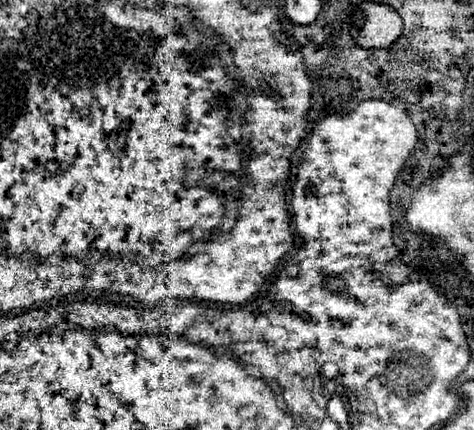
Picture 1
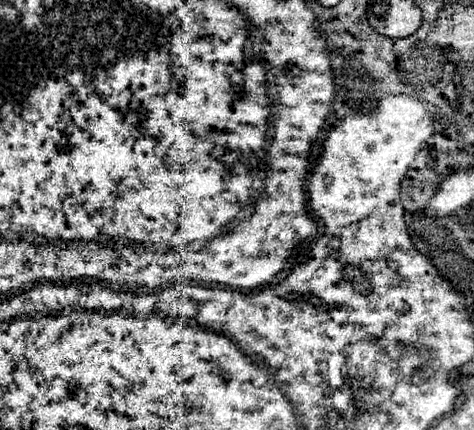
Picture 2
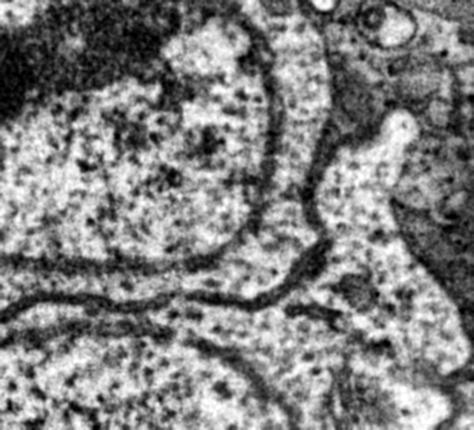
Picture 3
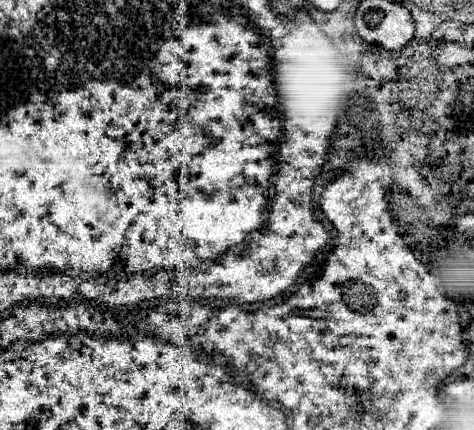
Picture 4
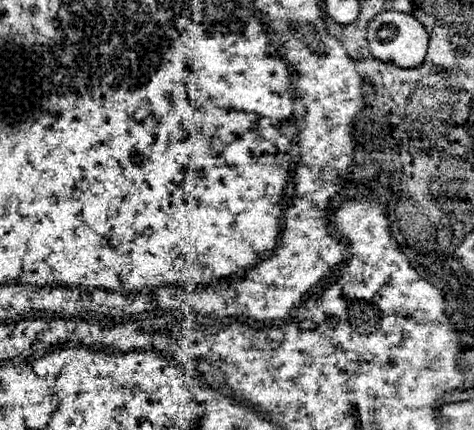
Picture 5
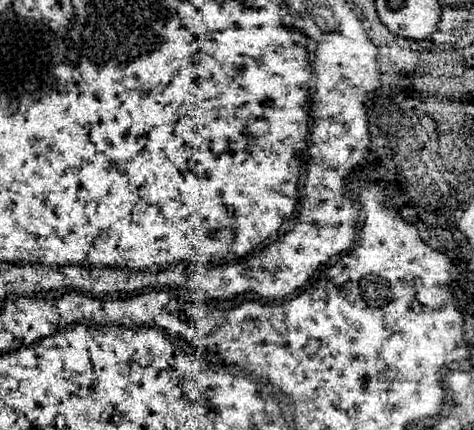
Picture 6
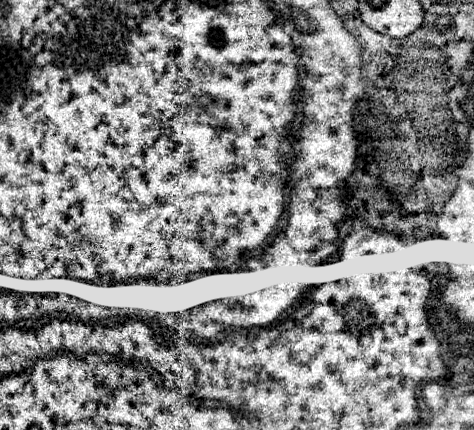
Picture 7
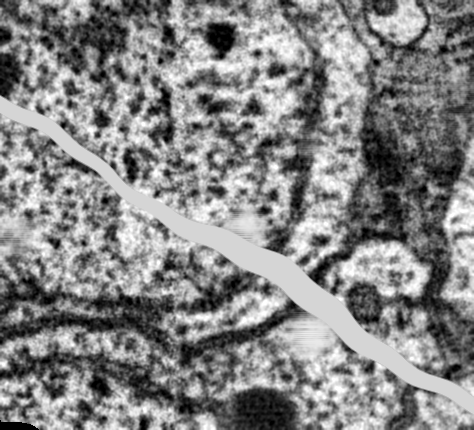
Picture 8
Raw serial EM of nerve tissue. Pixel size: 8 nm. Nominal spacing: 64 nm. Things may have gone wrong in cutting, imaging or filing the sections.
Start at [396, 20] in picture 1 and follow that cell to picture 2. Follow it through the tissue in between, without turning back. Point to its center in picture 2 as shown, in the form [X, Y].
[392, 15]

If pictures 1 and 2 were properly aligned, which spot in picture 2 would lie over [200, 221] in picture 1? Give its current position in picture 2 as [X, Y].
[214, 204]

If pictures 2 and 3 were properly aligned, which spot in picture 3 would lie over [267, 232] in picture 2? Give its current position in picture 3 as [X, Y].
[266, 243]

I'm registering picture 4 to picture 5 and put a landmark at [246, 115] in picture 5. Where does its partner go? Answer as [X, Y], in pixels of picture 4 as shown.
[235, 102]

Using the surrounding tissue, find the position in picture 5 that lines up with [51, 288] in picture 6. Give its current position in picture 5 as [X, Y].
[40, 313]

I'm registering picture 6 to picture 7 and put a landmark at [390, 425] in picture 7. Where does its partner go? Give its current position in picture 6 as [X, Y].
[405, 407]

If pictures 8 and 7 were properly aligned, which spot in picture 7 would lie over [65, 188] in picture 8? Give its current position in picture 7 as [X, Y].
[69, 174]

